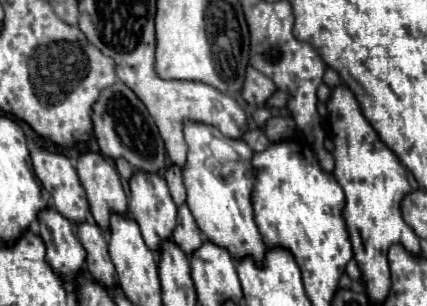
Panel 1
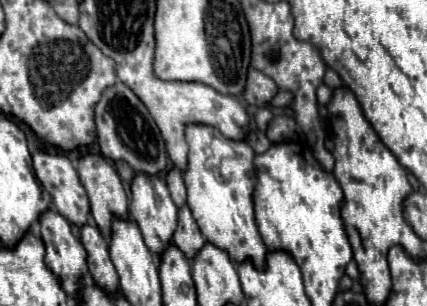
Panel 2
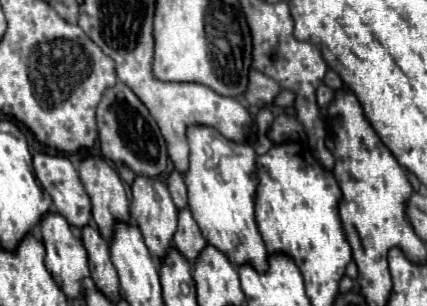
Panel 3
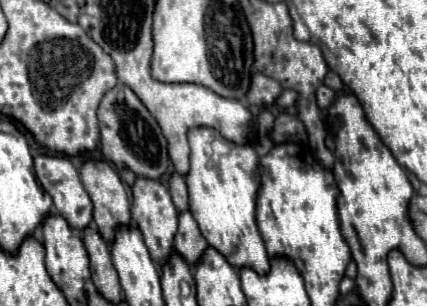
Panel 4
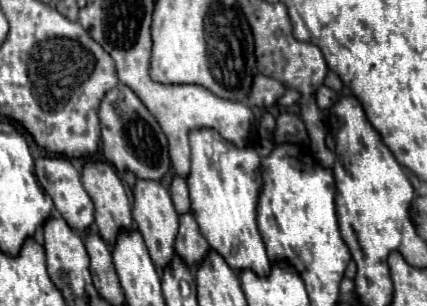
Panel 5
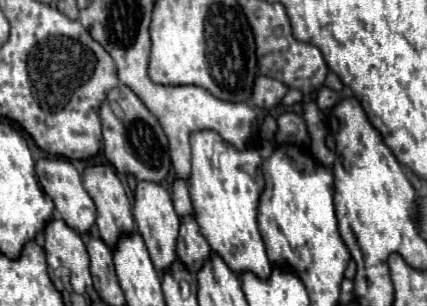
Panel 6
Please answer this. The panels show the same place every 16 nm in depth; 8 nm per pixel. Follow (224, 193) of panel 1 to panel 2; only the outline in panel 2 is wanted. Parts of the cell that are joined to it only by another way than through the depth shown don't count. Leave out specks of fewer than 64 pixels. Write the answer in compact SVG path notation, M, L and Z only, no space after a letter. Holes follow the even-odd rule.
M204 124L186 126L186 140L190 146L188 168L184 172L184 184L188 188L188 208L200 226L202 236L224 248L232 262L252 262L254 268L266 268L266 246L254 220L254 188L256 188L256 152L246 142L234 142L224 138L216 128ZM221 147L230 147L227 157L221 156Z

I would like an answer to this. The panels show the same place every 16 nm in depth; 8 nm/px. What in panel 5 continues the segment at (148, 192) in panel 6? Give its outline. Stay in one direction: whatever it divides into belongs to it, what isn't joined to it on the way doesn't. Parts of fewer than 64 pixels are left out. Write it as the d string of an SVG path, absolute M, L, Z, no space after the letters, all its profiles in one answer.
M138 180L134 188L132 218L138 226L136 230L144 236L144 242L154 266L162 272L176 258L176 236L178 236L178 214L172 206L168 190L162 184L156 184L150 180Z

